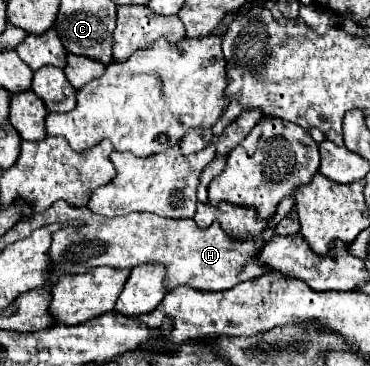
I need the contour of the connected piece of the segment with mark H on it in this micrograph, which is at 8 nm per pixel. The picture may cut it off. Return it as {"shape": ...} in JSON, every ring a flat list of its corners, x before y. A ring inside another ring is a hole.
{"shape":[[57,201,45,209,45,225,49,223,65,225,53,235,53,245,49,251,53,261,53,281,57,281,61,275,83,273,99,265,131,269,143,263,163,263,167,267,167,291,173,291,177,285,189,285,201,291,225,291,243,281,261,277,271,271,271,267,257,263,257,251,261,251,261,247,255,245,255,239,267,243,277,235,293,235,299,231,295,213,281,219,275,227,267,227,257,237,247,237,243,241,227,235,219,223,211,223,209,227,201,229,197,227,195,219,165,219,149,213,129,213,109,219,93,213,89,207,73,207,65,201],[71,219,83,219,85,225,75,227,69,223]]}

